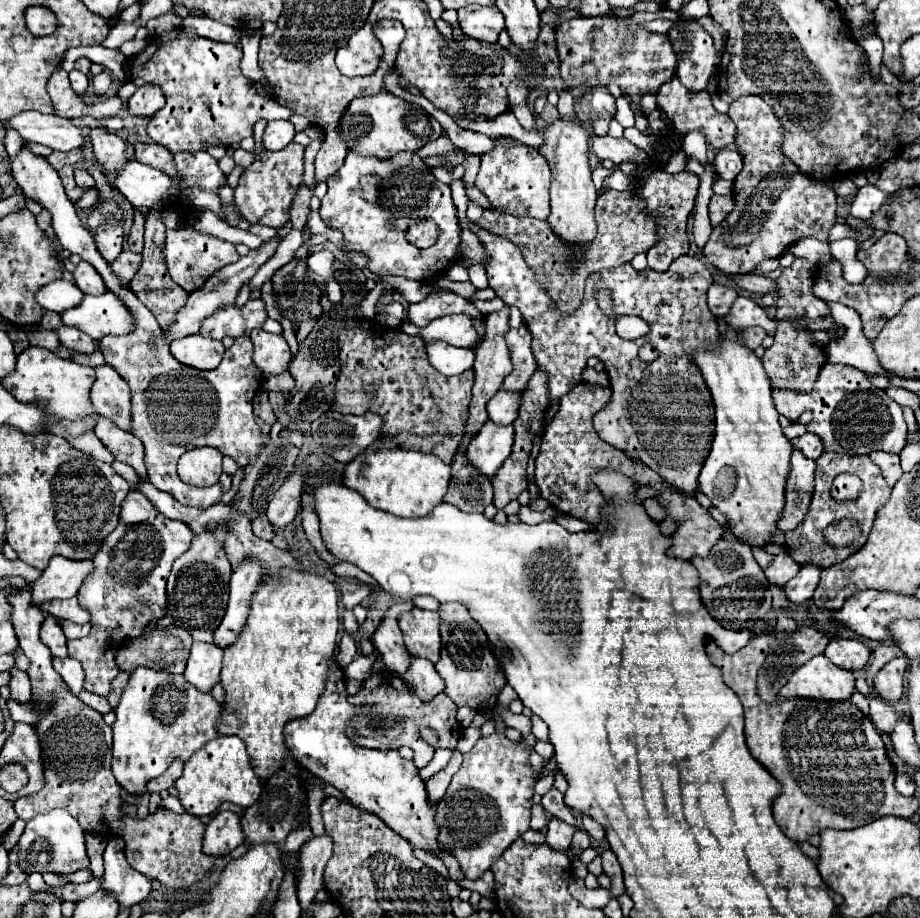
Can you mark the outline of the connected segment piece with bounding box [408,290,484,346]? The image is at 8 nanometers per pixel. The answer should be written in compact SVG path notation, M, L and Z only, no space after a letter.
M438 290L438 292L432 292L426 300L418 304L410 304L408 308L408 318L416 326L426 326L436 318L450 316L450 314L468 314L476 322L478 340L475 345L477 346L480 342L480 334L484 334L484 316L466 298L446 290Z

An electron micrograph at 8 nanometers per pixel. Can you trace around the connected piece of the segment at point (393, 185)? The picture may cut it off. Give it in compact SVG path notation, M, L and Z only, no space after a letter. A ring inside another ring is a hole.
M352 150L346 156L346 162L340 170L336 170L336 174L332 174L332 178L328 178L328 192L322 198L320 204L320 216L324 218L324 222L328 222L328 226L336 228L342 232L344 236L344 246L350 252L360 252L368 258L368 270L376 276L404 276L404 278L412 278L418 282L434 282L440 276L444 276L448 272L448 268L458 260L458 246L460 246L460 226L456 220L456 206L452 204L452 196L450 196L450 186L438 182L430 168L422 162L422 158L416 152L400 152L388 160L380 160L380 158L372 158L372 156L362 156L362 154L352 154ZM364 174L378 174L382 178L382 186L380 186L380 198L376 204L368 204L362 196L360 196L360 186L358 186L358 178ZM412 218L432 218L438 228L440 228L440 238L434 246L420 250L416 246L412 246L410 242L406 242L406 228L408 222Z

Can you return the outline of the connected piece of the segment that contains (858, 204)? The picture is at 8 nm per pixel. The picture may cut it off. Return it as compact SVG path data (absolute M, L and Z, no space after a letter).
M866 184L858 190L858 194L852 202L850 214L856 218L862 218L862 220L868 220L872 214L878 212L878 208L884 204L884 200L886 200L886 194L882 190L878 190L872 184Z

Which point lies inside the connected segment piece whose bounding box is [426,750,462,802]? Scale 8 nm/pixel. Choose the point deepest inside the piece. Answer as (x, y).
(436, 786)

